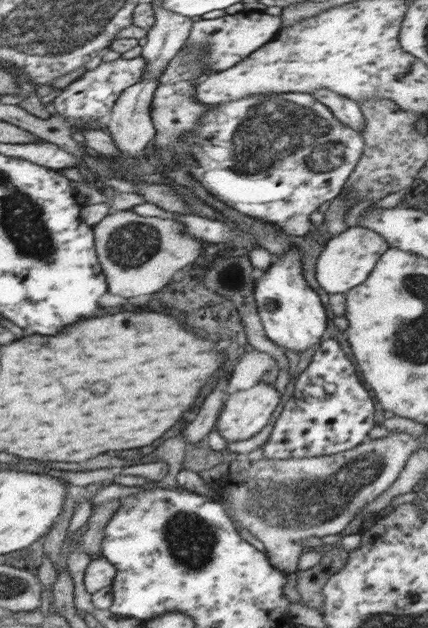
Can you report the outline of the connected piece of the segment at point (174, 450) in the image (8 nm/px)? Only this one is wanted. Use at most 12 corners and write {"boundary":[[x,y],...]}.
{"boundary":[[181,432],[154,451],[166,462],[168,473],[160,482],[146,488],[177,489],[182,469],[186,442]]}

